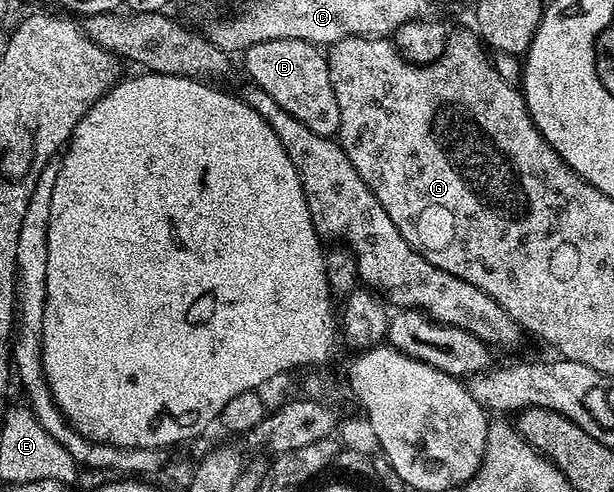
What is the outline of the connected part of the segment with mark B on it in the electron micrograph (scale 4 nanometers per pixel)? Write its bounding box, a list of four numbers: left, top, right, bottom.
[242,39,339,138]

